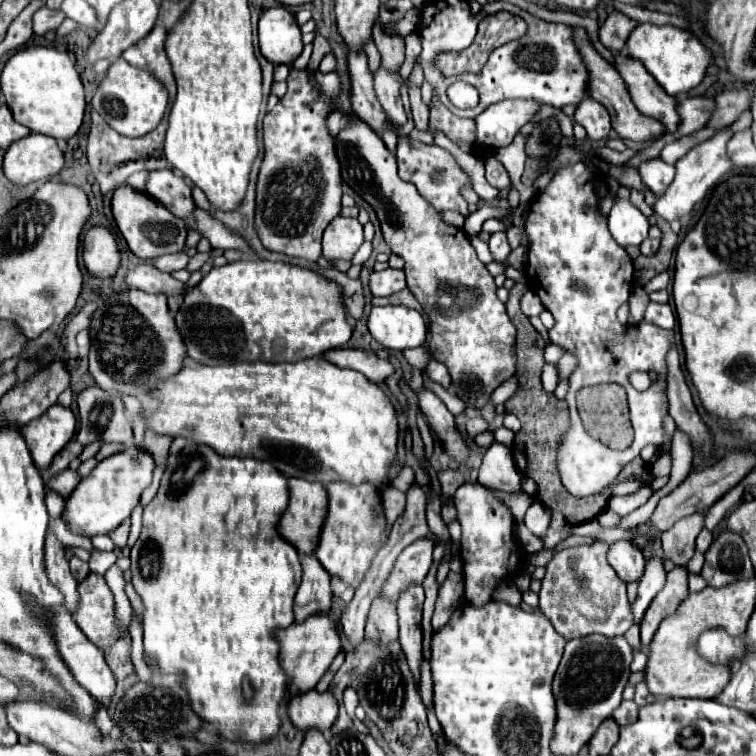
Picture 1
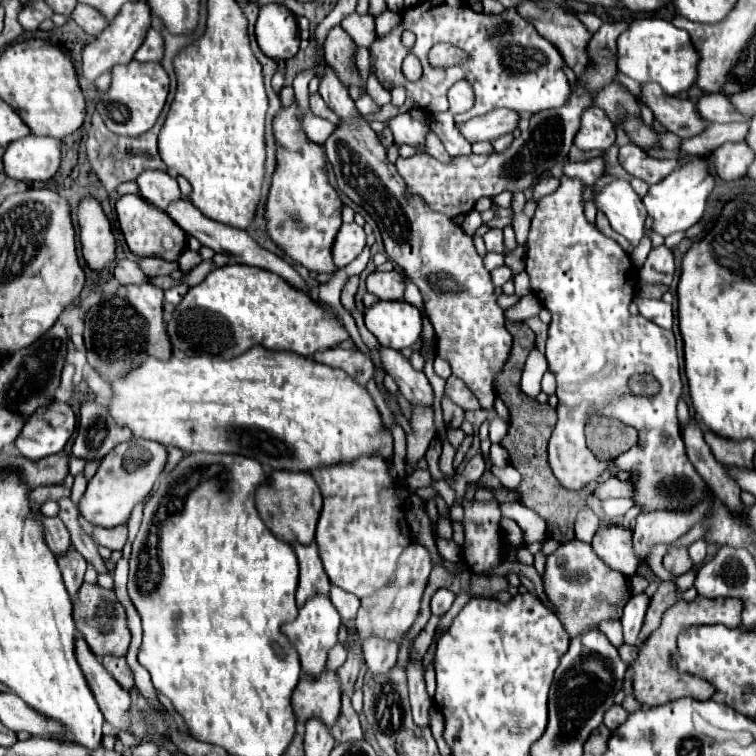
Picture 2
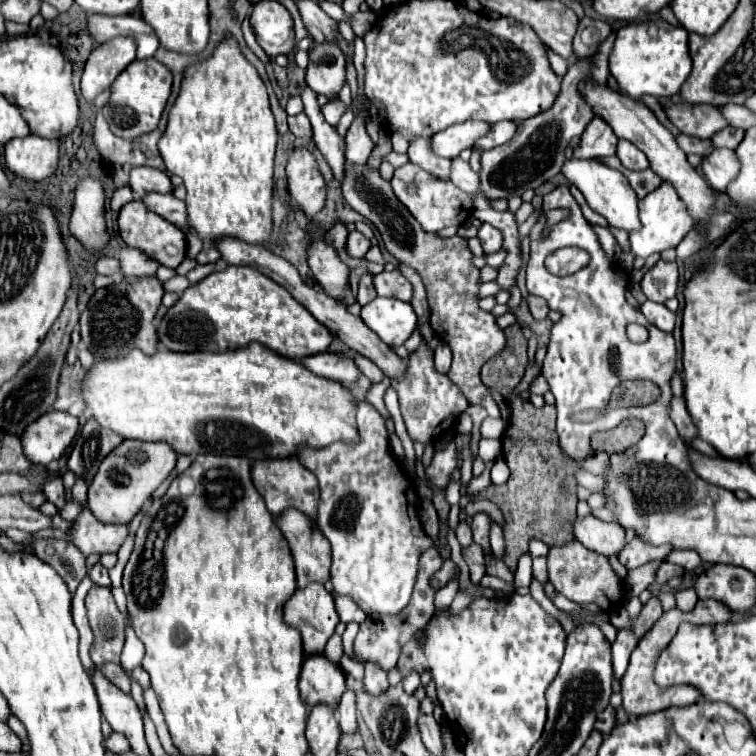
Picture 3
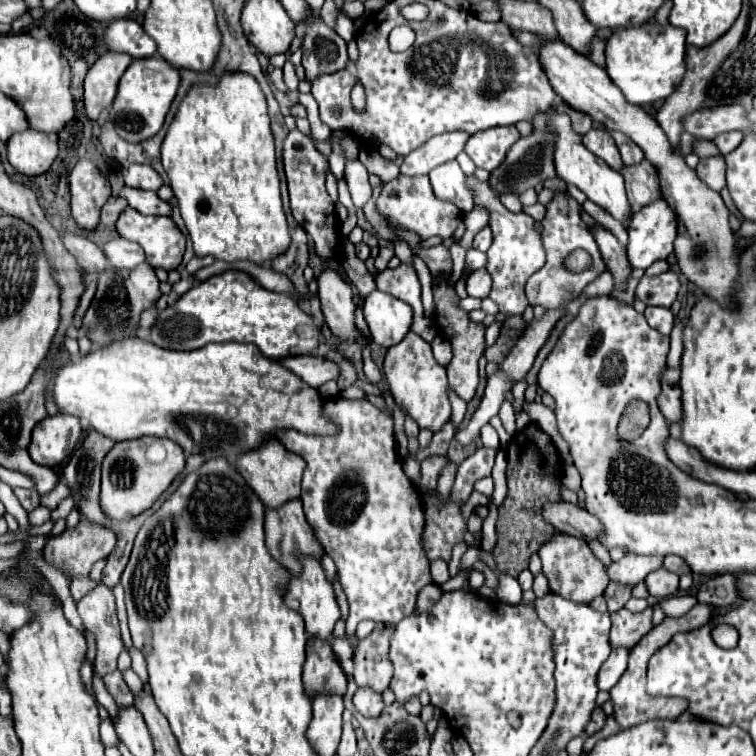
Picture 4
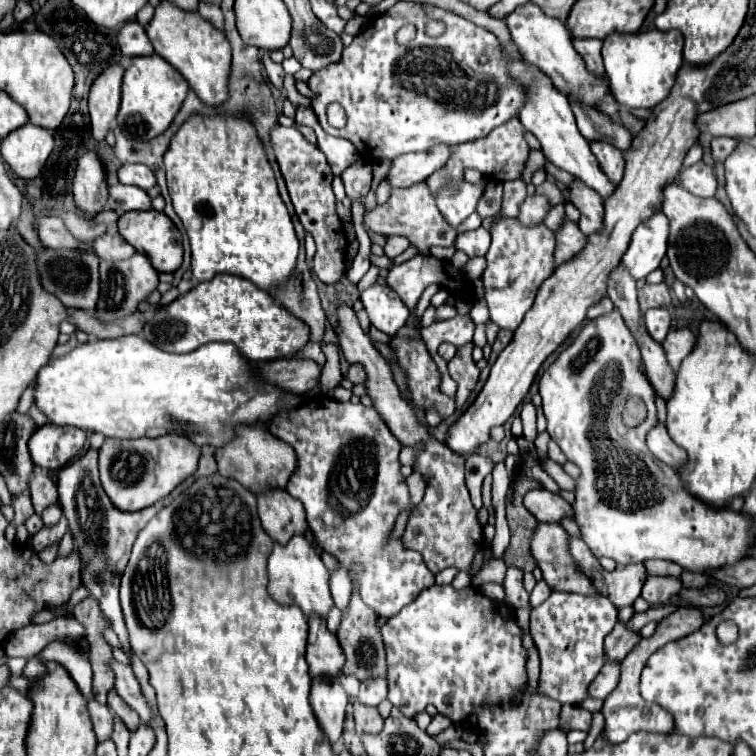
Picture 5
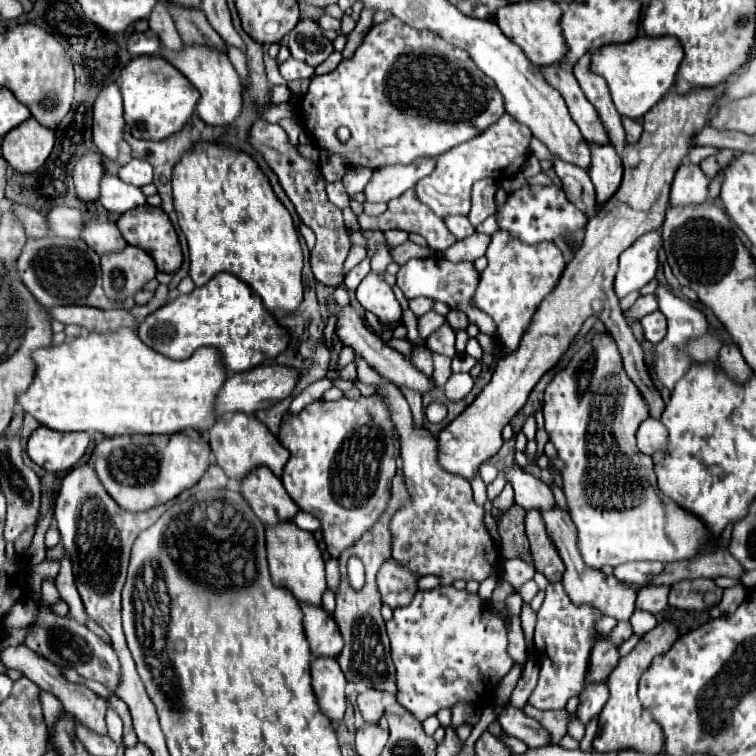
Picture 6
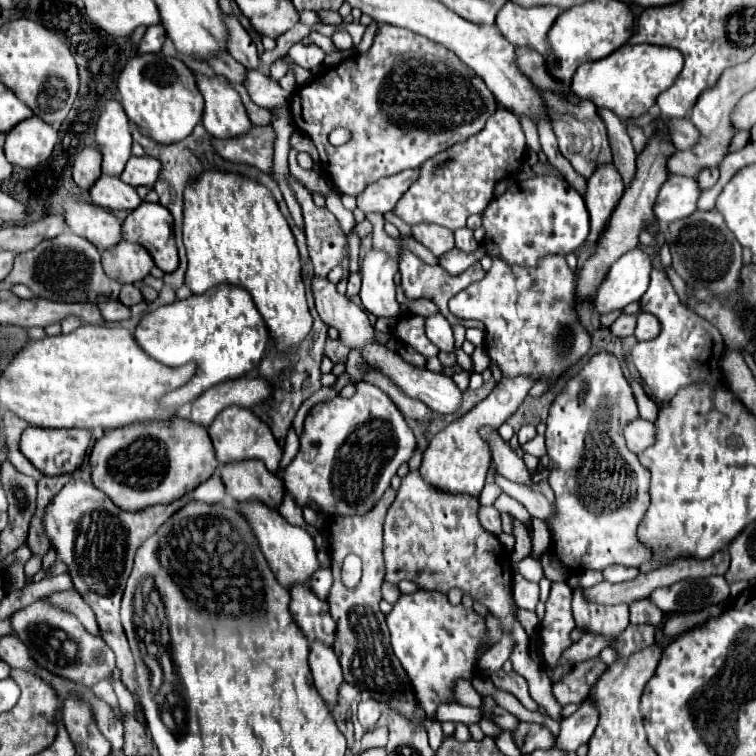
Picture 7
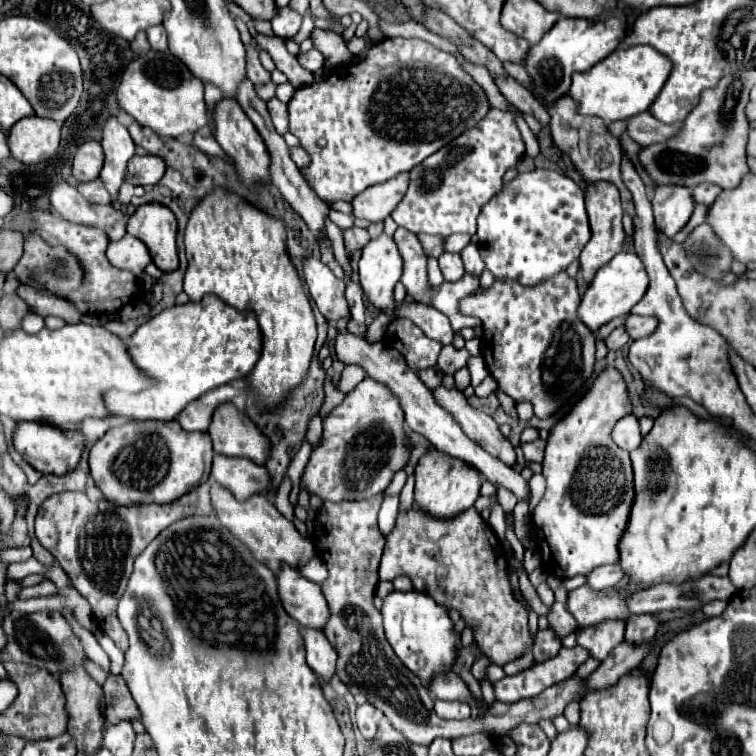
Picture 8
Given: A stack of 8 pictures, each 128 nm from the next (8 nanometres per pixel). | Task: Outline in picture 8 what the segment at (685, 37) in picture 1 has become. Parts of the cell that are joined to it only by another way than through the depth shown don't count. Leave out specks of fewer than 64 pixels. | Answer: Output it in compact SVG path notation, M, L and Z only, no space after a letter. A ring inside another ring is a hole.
M650 46L618 48L590 70L576 72L568 94L580 102L580 114L584 116L600 116L604 122L626 120L652 106L668 76L670 60L664 54L658 54L658 50Z

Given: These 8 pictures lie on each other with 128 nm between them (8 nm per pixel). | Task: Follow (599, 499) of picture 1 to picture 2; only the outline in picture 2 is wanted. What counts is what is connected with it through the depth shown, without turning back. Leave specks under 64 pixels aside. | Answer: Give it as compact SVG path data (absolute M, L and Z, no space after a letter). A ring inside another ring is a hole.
M508 320L506 328L514 336L514 346L512 346L512 352L510 352L510 358L508 358L504 370L494 378L496 396L510 410L510 430L508 430L508 436L502 440L502 446L510 452L512 466L522 474L522 484L518 488L520 502L528 508L534 508L534 512L538 512L548 522L548 528L556 528L562 536L570 536L574 532L576 514L586 508L586 496L592 490L588 488L584 492L570 492L554 478L554 474L548 466L546 448L548 448L550 434L556 426L556 408L552 408L550 404L538 404L536 398L530 398L520 390L522 368L524 368L524 362L526 362L530 350L534 348L536 336L524 322Z

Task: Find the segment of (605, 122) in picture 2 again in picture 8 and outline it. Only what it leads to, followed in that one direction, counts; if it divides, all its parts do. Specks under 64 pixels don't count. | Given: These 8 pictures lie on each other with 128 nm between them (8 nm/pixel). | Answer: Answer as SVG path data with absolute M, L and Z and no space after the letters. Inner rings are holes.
M592 182L590 186L586 186L586 212L590 218L592 238L588 240L588 244L584 246L580 254L580 268L584 272L584 280L590 282L596 270L604 266L606 262L610 262L622 250L624 238L626 238L622 228L622 208L620 208L618 188L610 186L610 182Z

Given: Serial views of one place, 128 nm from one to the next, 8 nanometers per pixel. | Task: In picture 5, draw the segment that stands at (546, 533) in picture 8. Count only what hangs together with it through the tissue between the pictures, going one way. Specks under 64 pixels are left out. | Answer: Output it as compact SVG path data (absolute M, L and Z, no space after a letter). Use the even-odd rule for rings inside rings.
M610 312L610 314L602 314L598 316L596 320L584 324L584 328L580 330L580 334L574 338L574 342L564 350L560 352L560 356L544 370L544 374L540 376L540 396L542 396L542 408L544 408L544 414L546 414L546 420L548 420L548 432L552 436L552 440L562 448L562 452L566 454L566 458L570 462L574 462L578 468L580 468L580 478L578 478L578 488L576 488L576 502L572 504L574 510L576 510L576 522L582 530L582 536L584 536L584 542L588 544L590 552L596 556L596 558L612 558L616 560L618 564L630 564L630 562L644 562L644 560L650 560L650 558L660 558L660 560L670 560L670 562L676 562L680 564L684 570L690 570L690 572L706 572L706 570L718 570L718 566L730 566L730 562L738 562L738 558L746 558L746 546L750 546L750 534L754 534L754 518L746 518L742 512L734 512L730 506L726 510L710 510L710 506L706 506L704 502L698 502L684 486L682 486L682 478L674 480L676 476L676 470L668 468L666 464L660 464L648 450L646 446L646 434L658 424L658 418L656 418L656 406L654 406L654 388L650 386L650 382L646 380L642 368L642 356L640 356L640 350L638 350L638 342L634 342L634 334L630 334L630 328L626 326L626 322L622 322L622 316L618 312ZM630 396L640 396L644 402L648 402L648 418L644 420L644 424L640 424L638 428L626 428L622 424L622 410L624 410L624 404Z

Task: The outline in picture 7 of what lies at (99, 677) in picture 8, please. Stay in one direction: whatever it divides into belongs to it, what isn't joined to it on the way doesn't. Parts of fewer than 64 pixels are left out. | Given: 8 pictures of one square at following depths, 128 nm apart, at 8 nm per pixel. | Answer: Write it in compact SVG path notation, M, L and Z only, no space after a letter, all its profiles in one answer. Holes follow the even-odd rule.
M108 680L98 682L98 684L92 688L92 692L94 692L100 700L104 700L104 702L108 702L108 704L112 706L116 718L122 718L122 712L120 712L120 708L118 708L118 698L116 698L116 694L114 694L114 690L112 690L112 684L110 684Z

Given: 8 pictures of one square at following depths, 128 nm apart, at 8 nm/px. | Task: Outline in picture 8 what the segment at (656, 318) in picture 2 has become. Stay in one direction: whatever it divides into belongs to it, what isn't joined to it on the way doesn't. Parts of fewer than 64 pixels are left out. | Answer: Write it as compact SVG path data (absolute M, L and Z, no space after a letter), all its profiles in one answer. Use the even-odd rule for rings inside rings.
M630 314L626 320L626 330L632 340L644 338L646 334L652 334L656 330L656 318L646 318L646 316L634 316Z

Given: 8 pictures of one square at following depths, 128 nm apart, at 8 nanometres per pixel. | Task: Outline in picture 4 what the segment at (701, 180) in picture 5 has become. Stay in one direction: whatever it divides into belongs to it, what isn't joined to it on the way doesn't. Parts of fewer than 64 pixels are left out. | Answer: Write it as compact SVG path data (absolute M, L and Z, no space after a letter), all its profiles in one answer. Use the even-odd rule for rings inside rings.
M722 154L710 156L710 158L700 158L696 172L716 192L720 192L726 184L726 162L724 162Z

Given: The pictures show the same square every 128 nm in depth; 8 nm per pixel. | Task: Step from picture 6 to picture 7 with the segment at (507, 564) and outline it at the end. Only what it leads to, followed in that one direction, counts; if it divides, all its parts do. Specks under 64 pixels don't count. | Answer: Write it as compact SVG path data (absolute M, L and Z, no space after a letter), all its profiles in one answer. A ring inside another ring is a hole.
M526 556L520 562L516 562L514 564L514 570L520 572L526 580L532 580L532 582L538 582L544 576L540 562L536 558L532 558L532 556Z

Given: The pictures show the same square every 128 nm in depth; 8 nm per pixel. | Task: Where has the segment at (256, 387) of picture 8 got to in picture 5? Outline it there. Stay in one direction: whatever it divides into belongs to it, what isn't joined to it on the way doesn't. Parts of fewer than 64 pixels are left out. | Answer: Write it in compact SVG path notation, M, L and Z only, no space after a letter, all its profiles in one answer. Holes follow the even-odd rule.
M192 114L174 134L174 138L170 140L170 146L166 150L166 158L164 158L164 168L166 168L166 180L168 180L168 190L170 190L170 198L172 198L172 206L176 210L176 214L180 216L186 234L190 238L190 248L192 248L192 274L198 282L206 282L212 280L216 274L228 272L228 274L236 274L242 278L248 278L250 282L254 282L256 286L260 286L262 290L266 288L276 288L280 284L284 284L290 276L292 270L296 266L296 256L298 256L298 238L294 232L294 224L290 220L290 214L278 194L278 186L276 186L276 178L274 178L274 170L268 162L268 156L264 152L264 144L258 138L258 132L254 130L254 122L250 122L250 118L230 118L228 114L216 114L216 116L204 116L204 114Z

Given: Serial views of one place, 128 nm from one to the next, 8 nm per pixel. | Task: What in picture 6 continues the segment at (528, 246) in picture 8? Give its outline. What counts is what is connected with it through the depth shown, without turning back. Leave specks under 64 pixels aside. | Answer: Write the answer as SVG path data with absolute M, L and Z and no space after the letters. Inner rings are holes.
M526 184L524 188L512 192L498 208L498 224L500 228L506 228L516 238L520 238L526 244L538 244L542 240L554 240L558 234L572 234L576 230L582 230L586 226L586 216L566 198L564 190L558 186L538 186L538 184Z

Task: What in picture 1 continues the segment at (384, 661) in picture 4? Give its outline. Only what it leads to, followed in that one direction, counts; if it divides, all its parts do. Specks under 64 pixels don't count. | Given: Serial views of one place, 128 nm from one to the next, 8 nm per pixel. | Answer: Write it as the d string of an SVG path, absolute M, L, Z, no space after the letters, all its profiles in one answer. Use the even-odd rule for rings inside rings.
M420 538L416 542L412 542L408 548L402 550L402 554L398 556L392 574L388 576L386 584L382 586L382 594L398 600L400 592L410 586L410 584L422 584L424 576L428 574L430 566L432 566L432 550L434 550L434 542L430 538Z

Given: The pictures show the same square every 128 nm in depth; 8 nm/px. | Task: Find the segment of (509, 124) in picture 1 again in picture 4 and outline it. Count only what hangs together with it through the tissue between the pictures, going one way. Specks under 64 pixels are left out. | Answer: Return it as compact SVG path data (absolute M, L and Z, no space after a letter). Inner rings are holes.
M458 130L450 132L450 134L438 134L434 138L430 138L426 144L422 144L418 150L410 152L400 170L402 174L408 176L418 176L418 174L428 174L432 168L454 160L466 146L470 134L462 134Z

